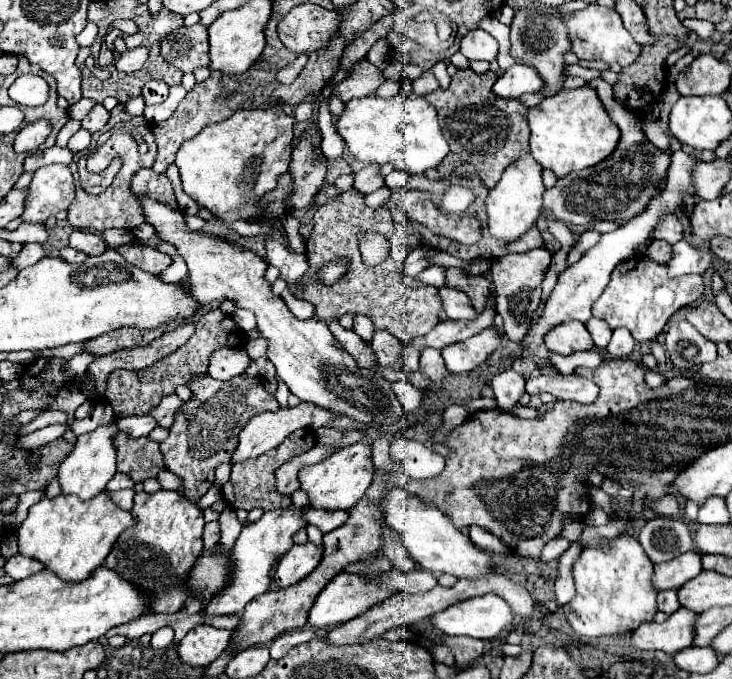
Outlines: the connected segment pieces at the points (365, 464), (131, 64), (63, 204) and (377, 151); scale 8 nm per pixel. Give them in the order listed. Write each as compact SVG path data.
M351 444L337 450L333 456L325 458L319 464L307 466L299 470L299 484L301 490L309 496L311 508L323 510L351 510L355 502L359 502L373 478L373 462L371 462L371 446L369 444Z
M121 37L114 41L116 51L120 53L120 58L115 66L120 72L132 73L140 70L149 57L149 50L144 46L139 46L128 50Z
M47 166L37 170L25 190L25 210L19 220L27 224L43 224L49 216L69 208L75 198L75 184L67 166Z
M397 94L389 100L379 96L349 100L339 118L337 132L357 160L365 164L389 162L409 174L425 174L429 168L437 168L449 154L449 144L441 132L437 110L424 97L415 94Z

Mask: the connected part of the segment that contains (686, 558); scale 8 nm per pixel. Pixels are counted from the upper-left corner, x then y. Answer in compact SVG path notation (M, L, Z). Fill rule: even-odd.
M685 552L669 562L655 564L651 584L655 592L661 590L679 590L687 580L695 578L701 572L701 554Z

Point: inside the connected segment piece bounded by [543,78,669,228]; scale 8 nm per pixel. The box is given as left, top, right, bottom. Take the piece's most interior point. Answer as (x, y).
(621, 186)

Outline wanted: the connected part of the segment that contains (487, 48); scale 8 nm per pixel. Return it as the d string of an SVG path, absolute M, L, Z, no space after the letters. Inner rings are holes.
M477 28L477 30L471 30L467 36L463 36L459 50L469 60L493 62L497 58L499 44L497 44L497 40L489 32Z

